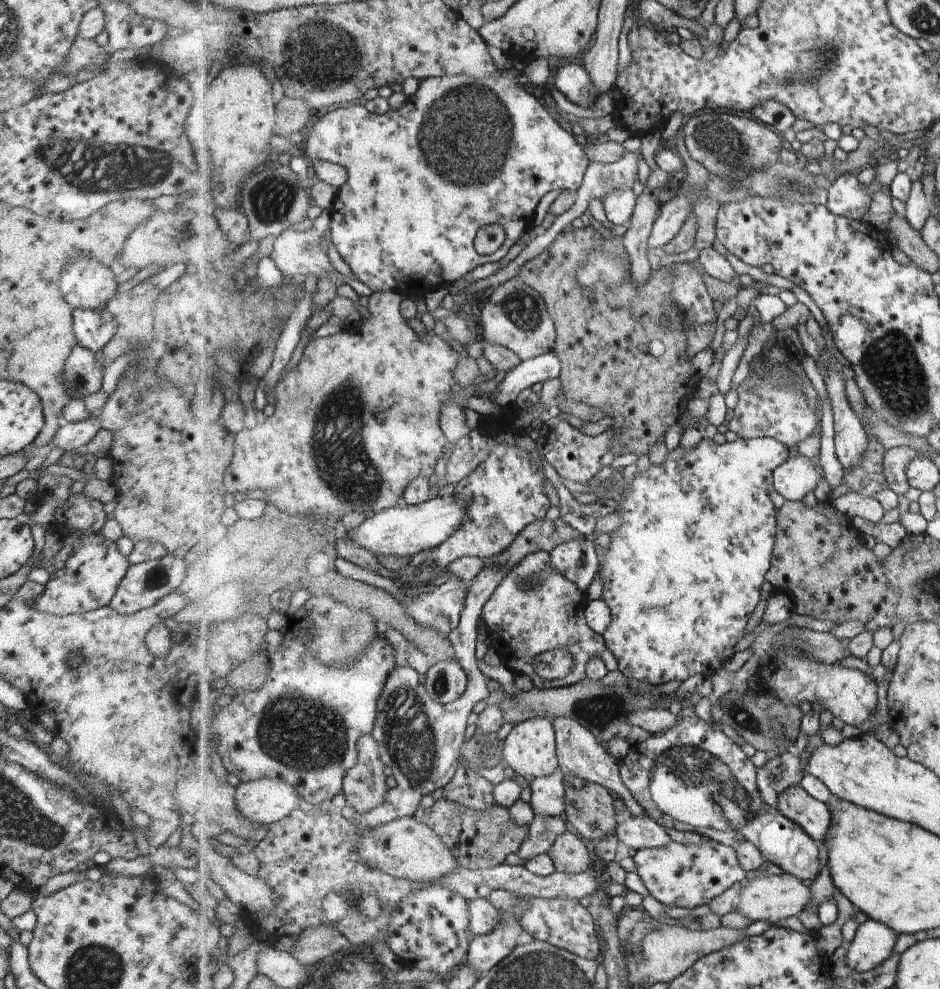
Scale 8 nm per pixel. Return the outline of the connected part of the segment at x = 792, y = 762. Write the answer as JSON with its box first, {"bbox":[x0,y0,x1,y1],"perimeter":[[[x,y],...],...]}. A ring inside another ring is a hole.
{"bbox":[758,751,807,808],"perimeter":[[[785,751],[780,755],[770,755],[767,764],[758,769],[758,785],[767,804],[778,808],[779,795],[789,787],[799,785],[804,779],[806,771],[807,770],[801,768],[801,760],[788,751]]]}

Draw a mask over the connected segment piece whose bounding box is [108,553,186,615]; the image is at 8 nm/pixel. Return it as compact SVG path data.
M169 553L153 562L143 561L134 565L130 564L123 578L119 581L108 606L120 615L130 615L140 611L141 608L149 608L162 596L173 593L182 581L185 572L185 561Z

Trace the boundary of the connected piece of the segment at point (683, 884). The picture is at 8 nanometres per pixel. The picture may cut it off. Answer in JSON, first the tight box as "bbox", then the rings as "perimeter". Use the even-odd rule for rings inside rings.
{"bbox":[633,838,751,908],"perimeter":[[[708,838],[694,845],[671,841],[664,847],[641,849],[636,851],[633,860],[637,874],[650,894],[671,908],[710,906],[734,884],[746,882],[751,877],[741,866],[735,846],[725,846]]]}

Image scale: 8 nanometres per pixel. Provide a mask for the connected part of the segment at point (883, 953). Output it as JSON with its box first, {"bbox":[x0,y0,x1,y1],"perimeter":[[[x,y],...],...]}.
{"bbox":[843,918,898,971],"perimeter":[[[868,918],[864,923],[860,924],[855,932],[852,942],[844,948],[847,956],[843,957],[843,963],[848,968],[860,971],[870,971],[883,964],[894,952],[895,944],[897,944],[898,932],[887,926],[883,921]]]}

